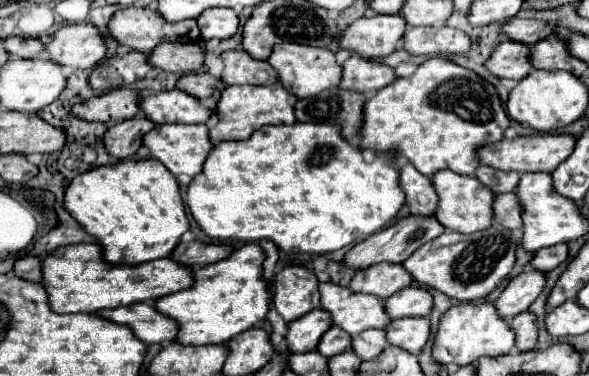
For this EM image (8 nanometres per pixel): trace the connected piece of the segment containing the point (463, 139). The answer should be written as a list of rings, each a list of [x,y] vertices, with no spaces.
[[[433,57],[421,63],[411,77],[399,77],[365,103],[361,145],[379,153],[395,149],[425,175],[441,169],[475,175],[477,147],[501,141],[507,127],[509,117],[489,81],[449,59]]]

